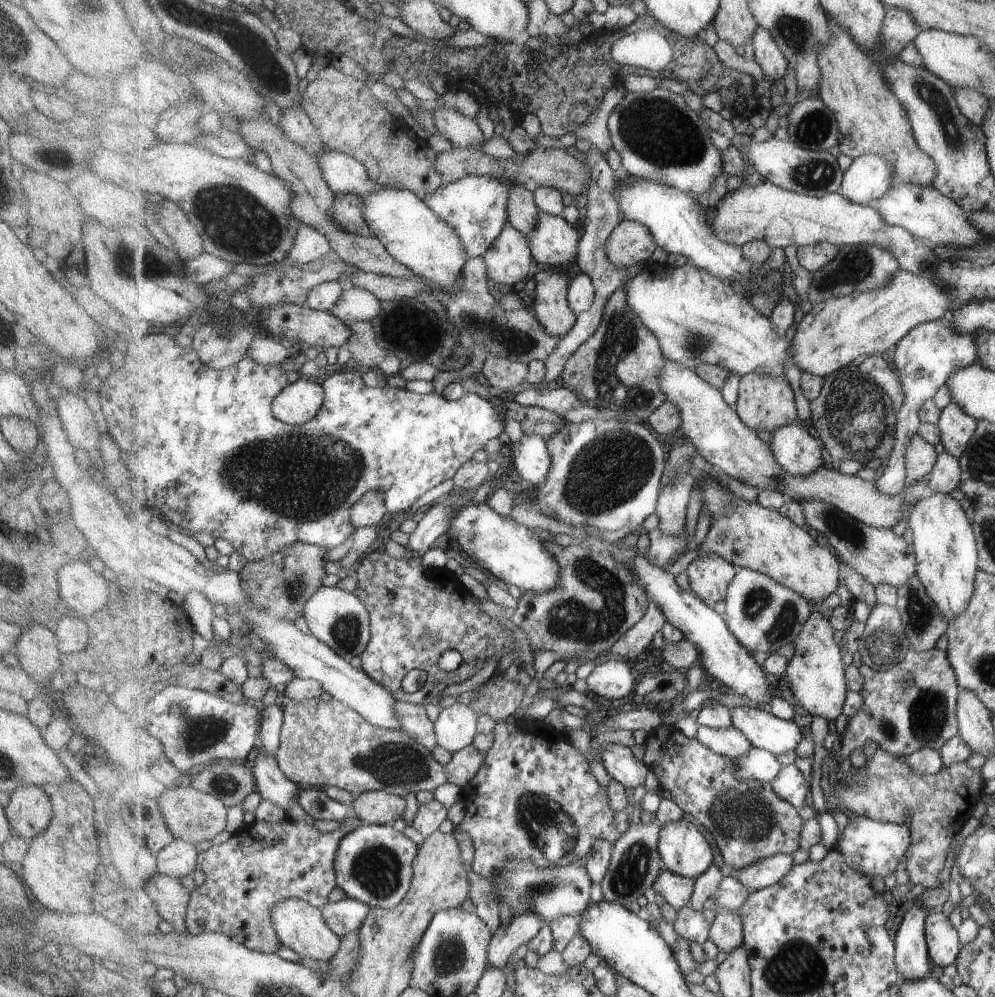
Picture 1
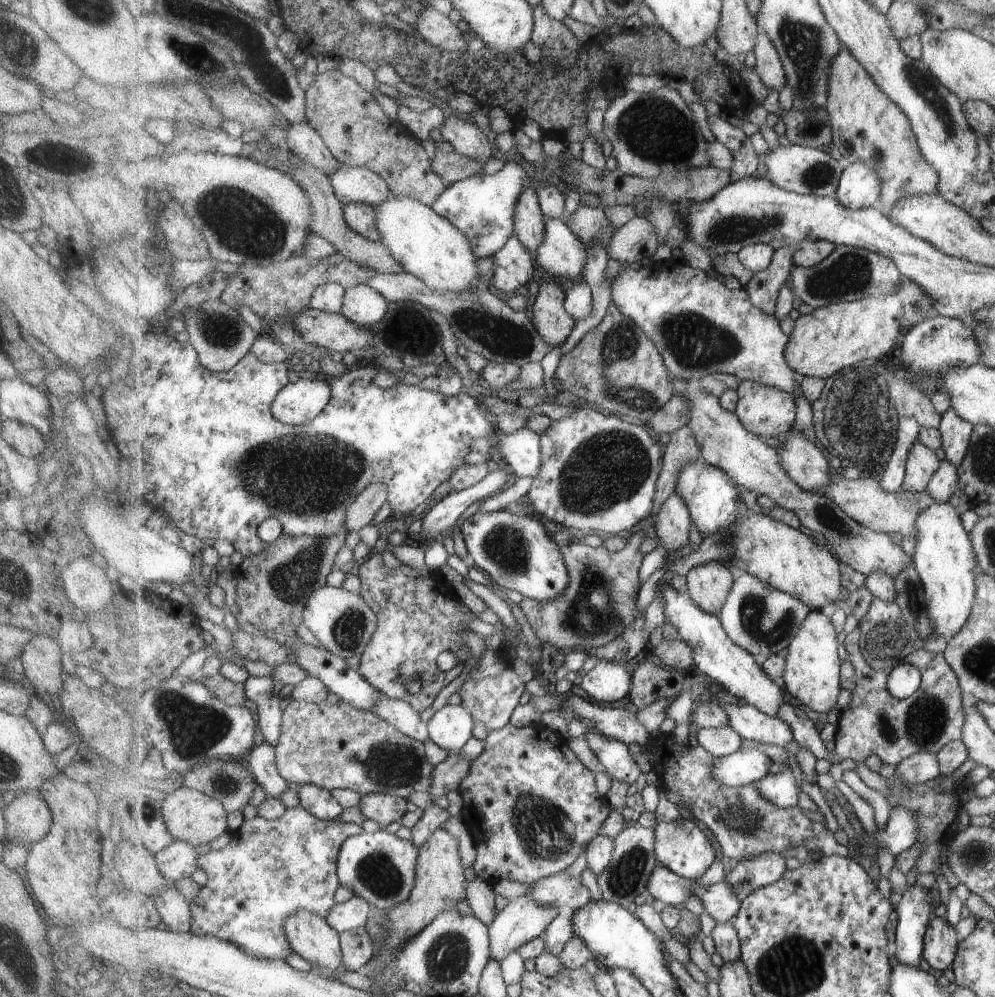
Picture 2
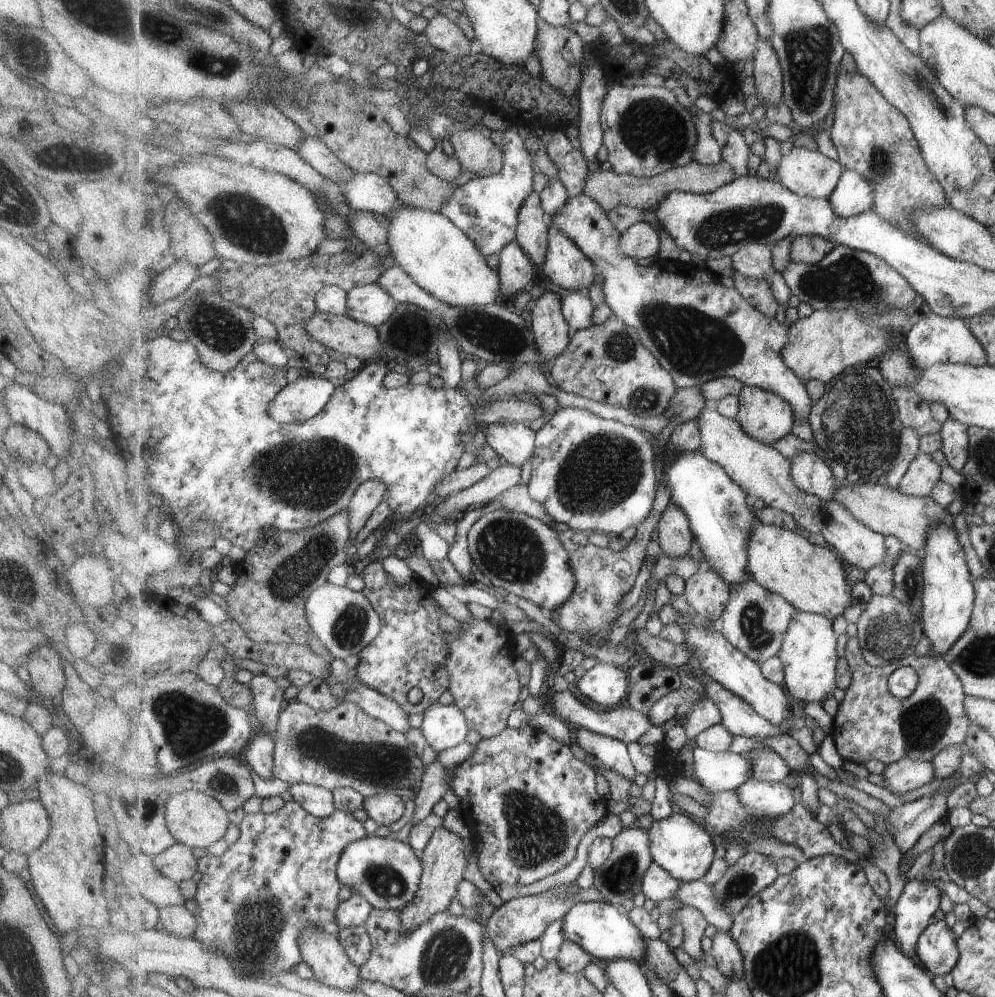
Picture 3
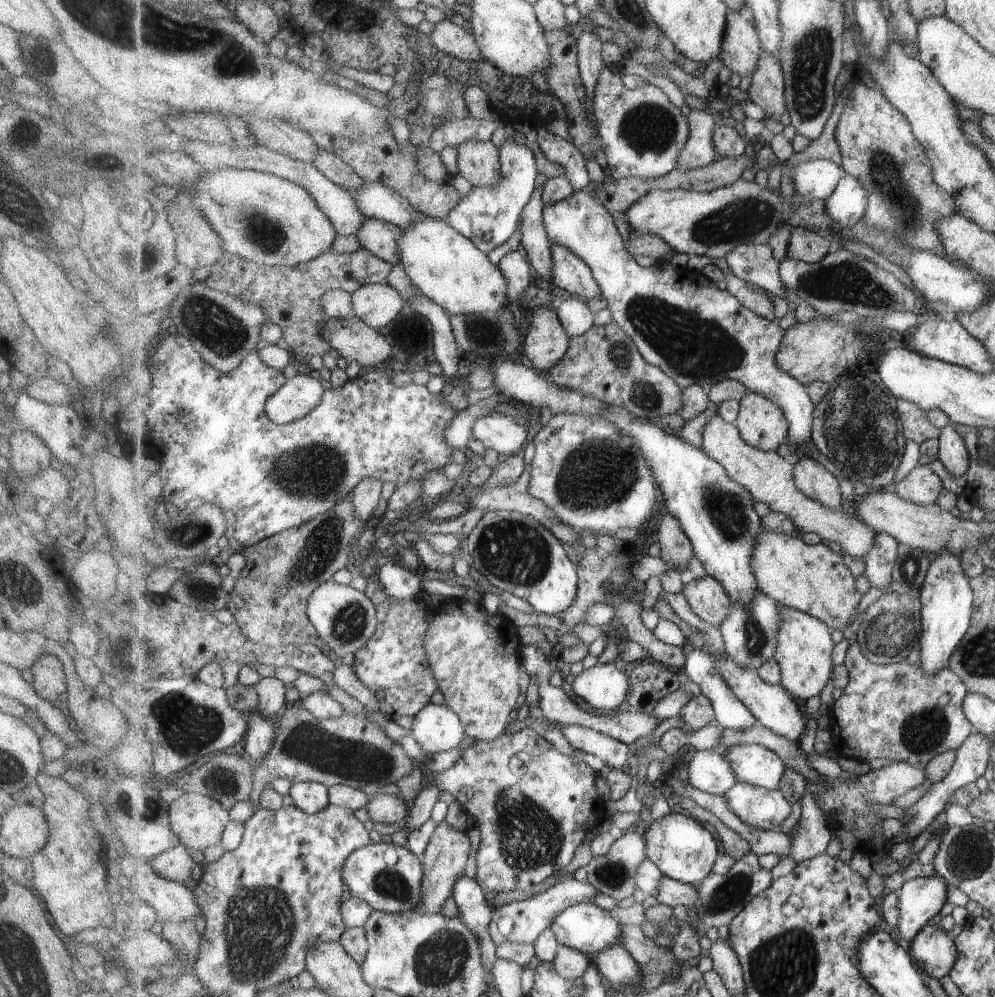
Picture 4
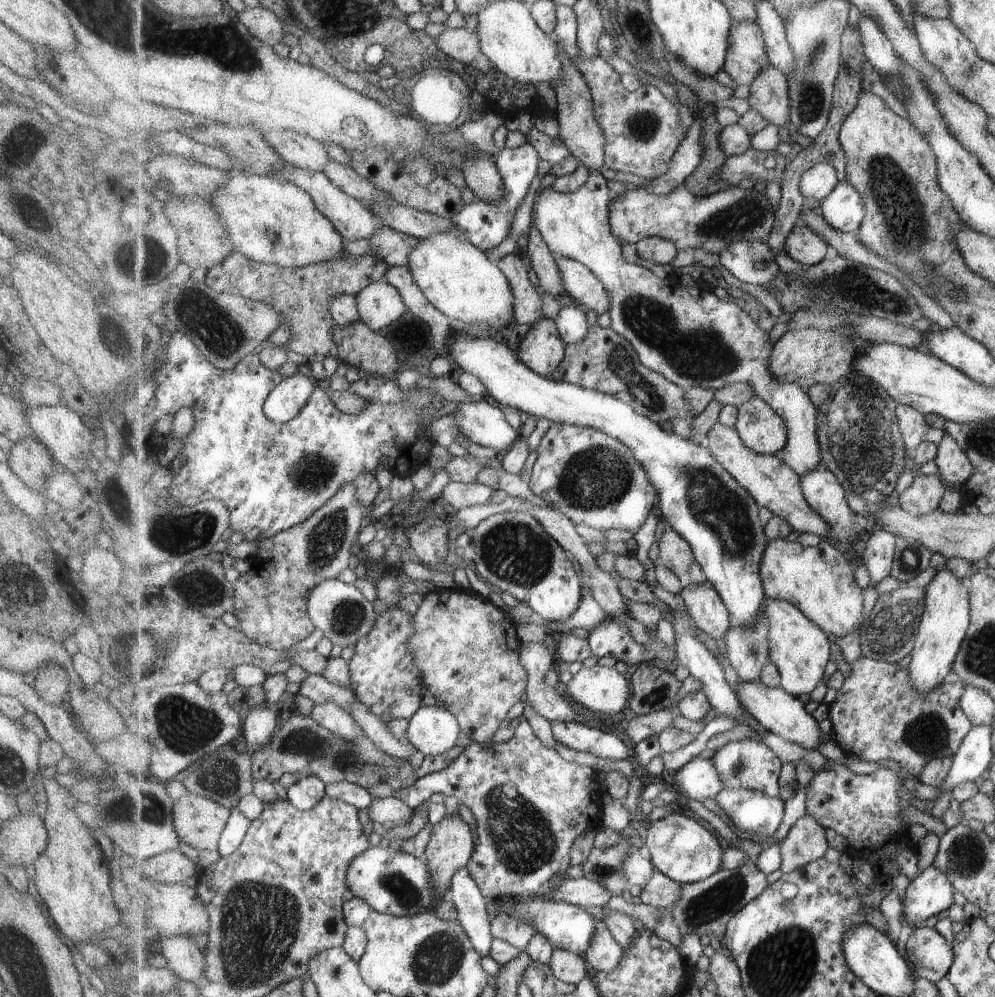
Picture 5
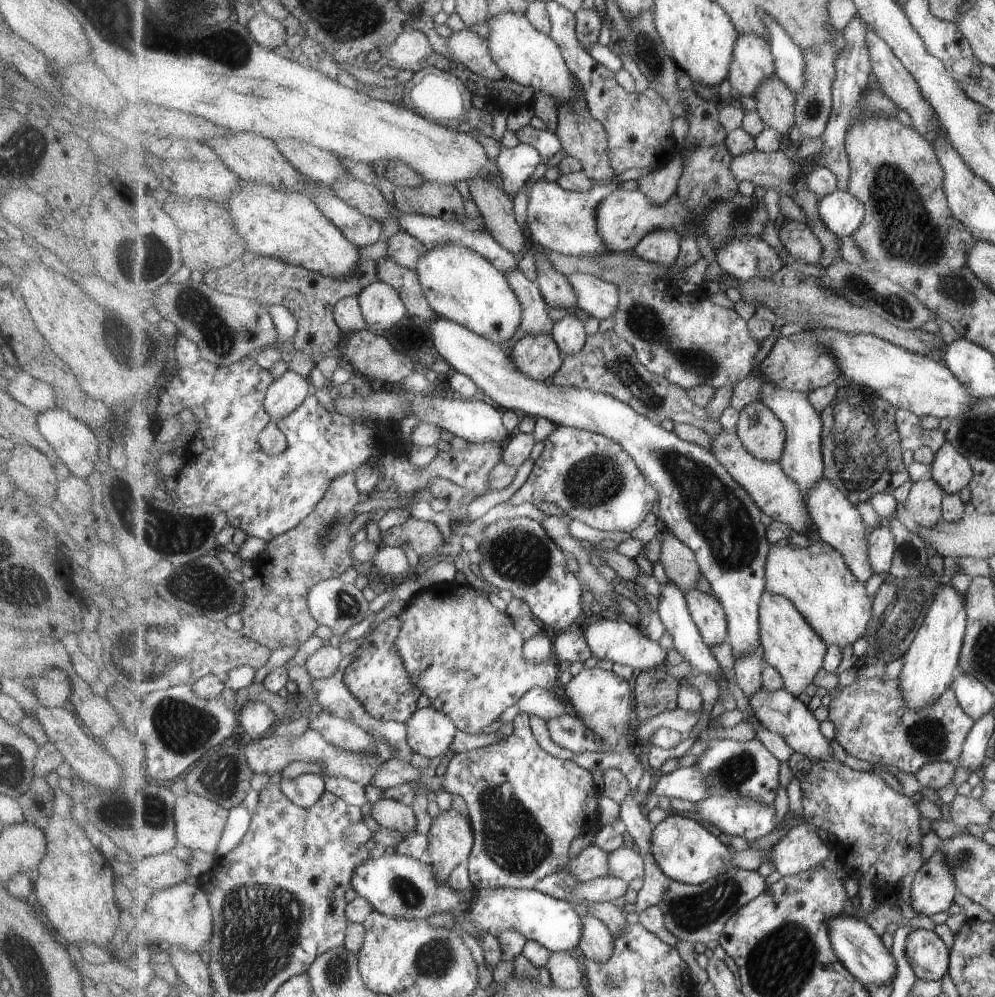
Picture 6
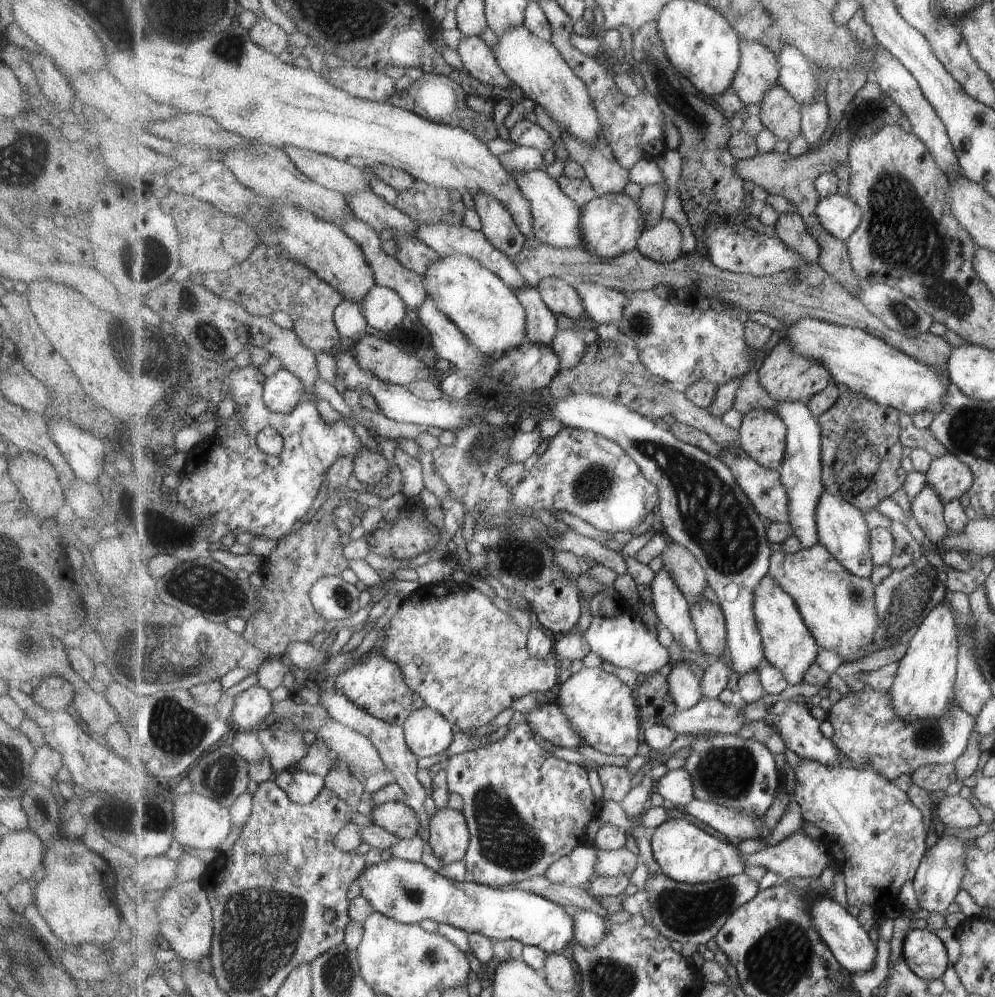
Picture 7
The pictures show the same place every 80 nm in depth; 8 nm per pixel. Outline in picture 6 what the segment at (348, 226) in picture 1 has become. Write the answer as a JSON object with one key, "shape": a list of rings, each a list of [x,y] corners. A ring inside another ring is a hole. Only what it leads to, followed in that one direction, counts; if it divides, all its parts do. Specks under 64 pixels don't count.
{"shape":[[[399,230],[387,242],[390,244],[388,256],[414,271],[418,269],[422,257],[430,251],[418,238],[405,230]]]}

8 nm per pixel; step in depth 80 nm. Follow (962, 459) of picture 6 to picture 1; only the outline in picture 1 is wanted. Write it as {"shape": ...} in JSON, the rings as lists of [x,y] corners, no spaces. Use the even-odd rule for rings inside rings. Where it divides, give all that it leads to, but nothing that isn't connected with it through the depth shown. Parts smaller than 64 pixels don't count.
{"shape":[[[951,403],[942,410],[938,425],[942,430],[942,446],[945,452],[960,459],[974,438],[978,420],[969,416],[964,408]]]}

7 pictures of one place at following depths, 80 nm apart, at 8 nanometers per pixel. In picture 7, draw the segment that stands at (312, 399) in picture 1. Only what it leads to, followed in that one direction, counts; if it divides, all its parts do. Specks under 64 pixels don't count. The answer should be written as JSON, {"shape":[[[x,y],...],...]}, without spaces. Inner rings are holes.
{"shape":[[[285,368],[266,378],[264,400],[276,413],[290,413],[306,399],[305,384],[295,373]]]}

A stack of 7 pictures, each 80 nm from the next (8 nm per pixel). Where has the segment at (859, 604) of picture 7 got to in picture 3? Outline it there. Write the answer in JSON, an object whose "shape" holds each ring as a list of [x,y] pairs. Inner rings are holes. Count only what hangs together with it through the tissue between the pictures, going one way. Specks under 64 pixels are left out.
{"shape":[[[758,520],[749,539],[748,569],[753,580],[772,593],[781,595],[797,611],[817,613],[835,620],[839,616],[845,616],[845,610],[849,606],[855,605],[854,592],[852,591],[853,584],[847,578],[846,565],[841,556],[833,552],[831,548],[811,544],[807,538],[803,538],[797,532],[789,529],[776,525],[766,525]]]}

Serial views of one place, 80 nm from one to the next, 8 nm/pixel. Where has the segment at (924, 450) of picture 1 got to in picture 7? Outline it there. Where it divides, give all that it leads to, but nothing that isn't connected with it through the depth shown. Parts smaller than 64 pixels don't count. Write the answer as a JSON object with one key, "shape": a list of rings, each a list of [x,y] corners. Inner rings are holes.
{"shape":[[[926,485],[913,499],[911,513],[924,532],[926,538],[935,545],[947,538],[948,529],[944,508],[945,502],[932,486]]]}

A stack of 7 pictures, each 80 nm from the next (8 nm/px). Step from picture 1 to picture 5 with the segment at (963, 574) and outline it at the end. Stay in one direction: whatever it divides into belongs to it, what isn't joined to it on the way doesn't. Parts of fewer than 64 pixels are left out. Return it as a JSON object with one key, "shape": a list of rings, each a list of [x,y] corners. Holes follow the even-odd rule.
{"shape":[[[945,566],[927,586],[926,609],[916,636],[912,661],[907,667],[913,686],[920,693],[939,688],[946,681],[946,676],[953,672],[953,663],[962,650],[970,627],[970,600],[968,582],[953,576]]]}

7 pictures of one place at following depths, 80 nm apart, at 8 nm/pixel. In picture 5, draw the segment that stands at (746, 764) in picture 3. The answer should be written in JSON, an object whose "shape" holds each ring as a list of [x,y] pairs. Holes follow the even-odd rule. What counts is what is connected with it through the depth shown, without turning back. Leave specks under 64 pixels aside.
{"shape":[[[697,758],[676,771],[671,786],[685,797],[702,801],[716,797],[724,782],[712,759]]]}

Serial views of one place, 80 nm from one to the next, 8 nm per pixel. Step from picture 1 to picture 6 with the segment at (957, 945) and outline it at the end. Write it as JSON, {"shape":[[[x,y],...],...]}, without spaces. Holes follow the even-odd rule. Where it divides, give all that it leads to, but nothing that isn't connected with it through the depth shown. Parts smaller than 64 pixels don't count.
{"shape":[[[915,929],[906,939],[905,955],[911,966],[911,975],[925,981],[939,980],[950,971],[951,949],[933,930]]]}

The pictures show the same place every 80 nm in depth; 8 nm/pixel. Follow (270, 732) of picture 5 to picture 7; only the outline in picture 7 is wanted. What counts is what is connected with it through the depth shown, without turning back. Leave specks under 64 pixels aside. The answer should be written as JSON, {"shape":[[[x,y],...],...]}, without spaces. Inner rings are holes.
{"shape":[[[259,683],[241,691],[234,698],[233,709],[231,712],[231,720],[239,726],[239,731],[257,731],[259,724],[273,712],[273,701],[271,694],[266,688],[263,688]]]}

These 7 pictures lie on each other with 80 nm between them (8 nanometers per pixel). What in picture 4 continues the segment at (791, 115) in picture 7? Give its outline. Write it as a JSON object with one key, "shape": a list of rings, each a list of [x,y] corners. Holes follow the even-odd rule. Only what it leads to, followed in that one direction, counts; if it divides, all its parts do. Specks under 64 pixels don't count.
{"shape":[[[764,50],[747,90],[749,100],[777,120],[788,112],[785,91],[786,80],[781,61]]]}

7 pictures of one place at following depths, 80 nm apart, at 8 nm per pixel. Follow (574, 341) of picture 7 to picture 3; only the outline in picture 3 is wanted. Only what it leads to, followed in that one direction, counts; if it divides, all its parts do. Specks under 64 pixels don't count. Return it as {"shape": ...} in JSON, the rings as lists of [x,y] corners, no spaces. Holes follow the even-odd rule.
{"shape":[[[572,291],[562,300],[563,316],[568,320],[571,332],[584,331],[594,322],[595,306],[584,291]]]}

